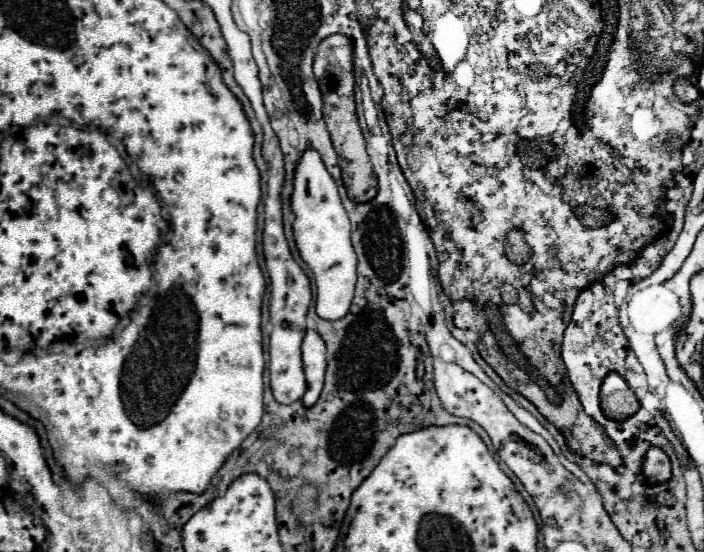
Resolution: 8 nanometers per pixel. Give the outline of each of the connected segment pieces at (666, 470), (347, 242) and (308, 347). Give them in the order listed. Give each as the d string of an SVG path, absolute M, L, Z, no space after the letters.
M654 446L650 449L642 463L642 475L650 485L665 483L672 475L670 459L662 449Z
M308 149L298 161L292 193L292 211L296 213L296 221L292 225L296 247L316 279L316 313L328 321L342 319L348 313L354 297L356 253L350 239L350 219L342 207L336 183L314 149Z
M308 329L304 343L302 343L302 361L304 361L304 373L306 373L306 383L308 389L302 397L304 407L312 407L320 391L324 387L324 371L326 371L326 345L322 343L322 337Z

